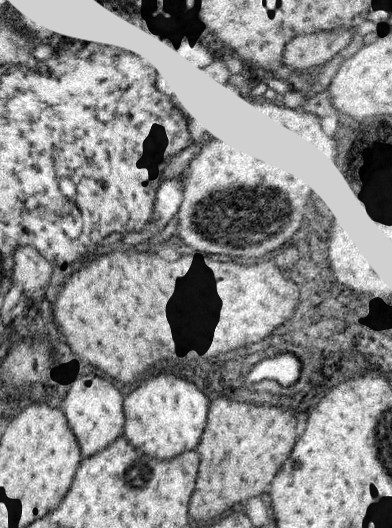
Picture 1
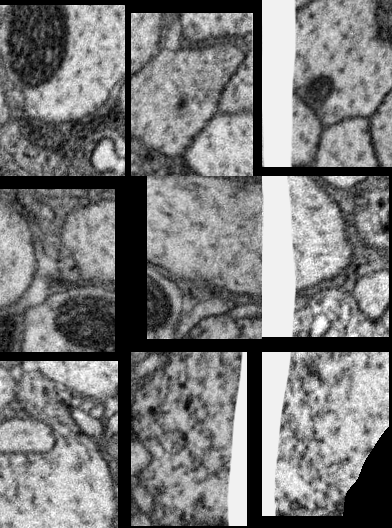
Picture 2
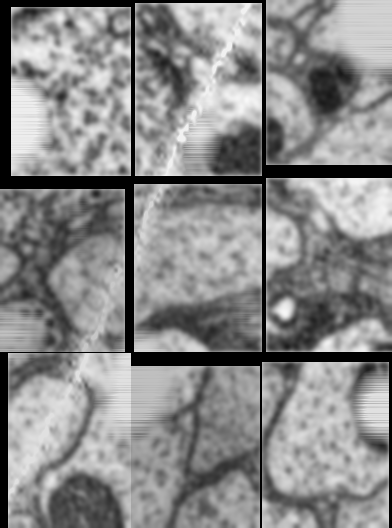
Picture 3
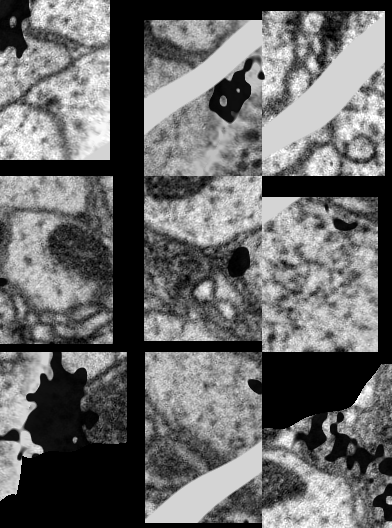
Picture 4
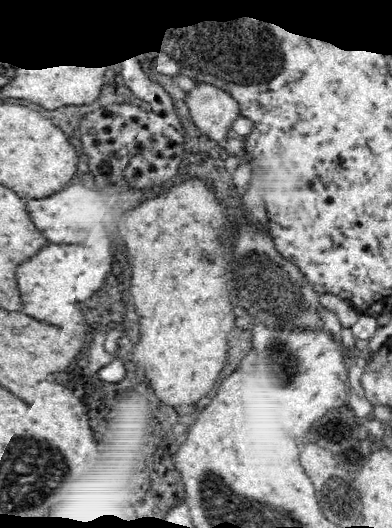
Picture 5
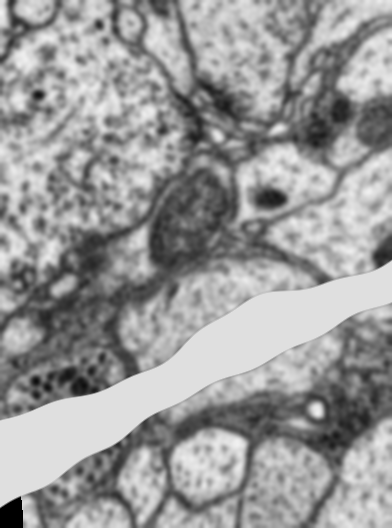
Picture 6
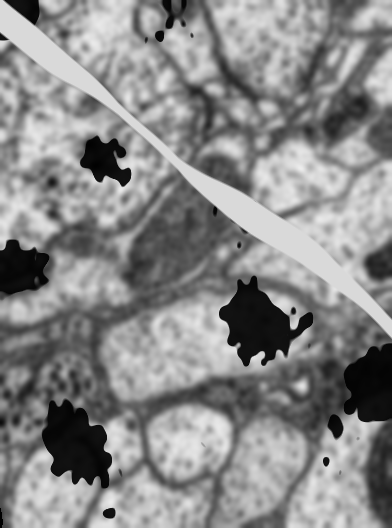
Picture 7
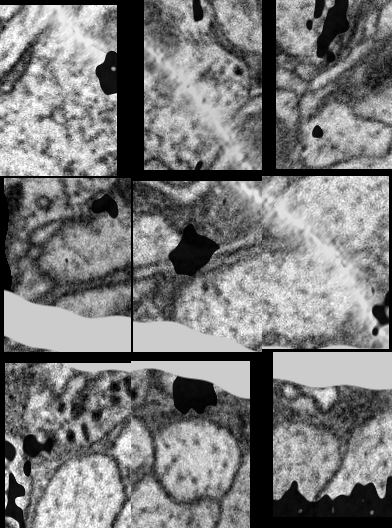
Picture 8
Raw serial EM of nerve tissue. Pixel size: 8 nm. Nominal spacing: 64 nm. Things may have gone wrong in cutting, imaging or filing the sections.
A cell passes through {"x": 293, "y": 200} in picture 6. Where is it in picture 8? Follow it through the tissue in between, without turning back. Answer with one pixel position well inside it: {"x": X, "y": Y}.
{"x": 333, "y": 134}

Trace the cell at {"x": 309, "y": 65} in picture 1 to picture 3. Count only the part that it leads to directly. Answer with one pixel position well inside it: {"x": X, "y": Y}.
{"x": 285, "y": 3}

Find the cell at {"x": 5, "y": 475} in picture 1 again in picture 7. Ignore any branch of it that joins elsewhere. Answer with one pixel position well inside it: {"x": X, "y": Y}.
{"x": 59, "y": 483}

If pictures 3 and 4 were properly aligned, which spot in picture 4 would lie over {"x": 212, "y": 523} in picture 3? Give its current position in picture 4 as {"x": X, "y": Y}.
{"x": 89, "y": 11}

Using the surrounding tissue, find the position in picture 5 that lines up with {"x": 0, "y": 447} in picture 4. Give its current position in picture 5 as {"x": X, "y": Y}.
{"x": 326, "y": 134}

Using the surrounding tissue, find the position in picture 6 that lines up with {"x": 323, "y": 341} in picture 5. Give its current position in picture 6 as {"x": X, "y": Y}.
{"x": 230, "y": 166}

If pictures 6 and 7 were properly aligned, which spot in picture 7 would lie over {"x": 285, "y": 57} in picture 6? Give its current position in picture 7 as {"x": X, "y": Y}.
{"x": 305, "y": 40}

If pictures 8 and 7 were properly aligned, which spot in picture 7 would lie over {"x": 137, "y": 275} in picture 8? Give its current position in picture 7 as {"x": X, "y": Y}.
{"x": 77, "y": 328}

